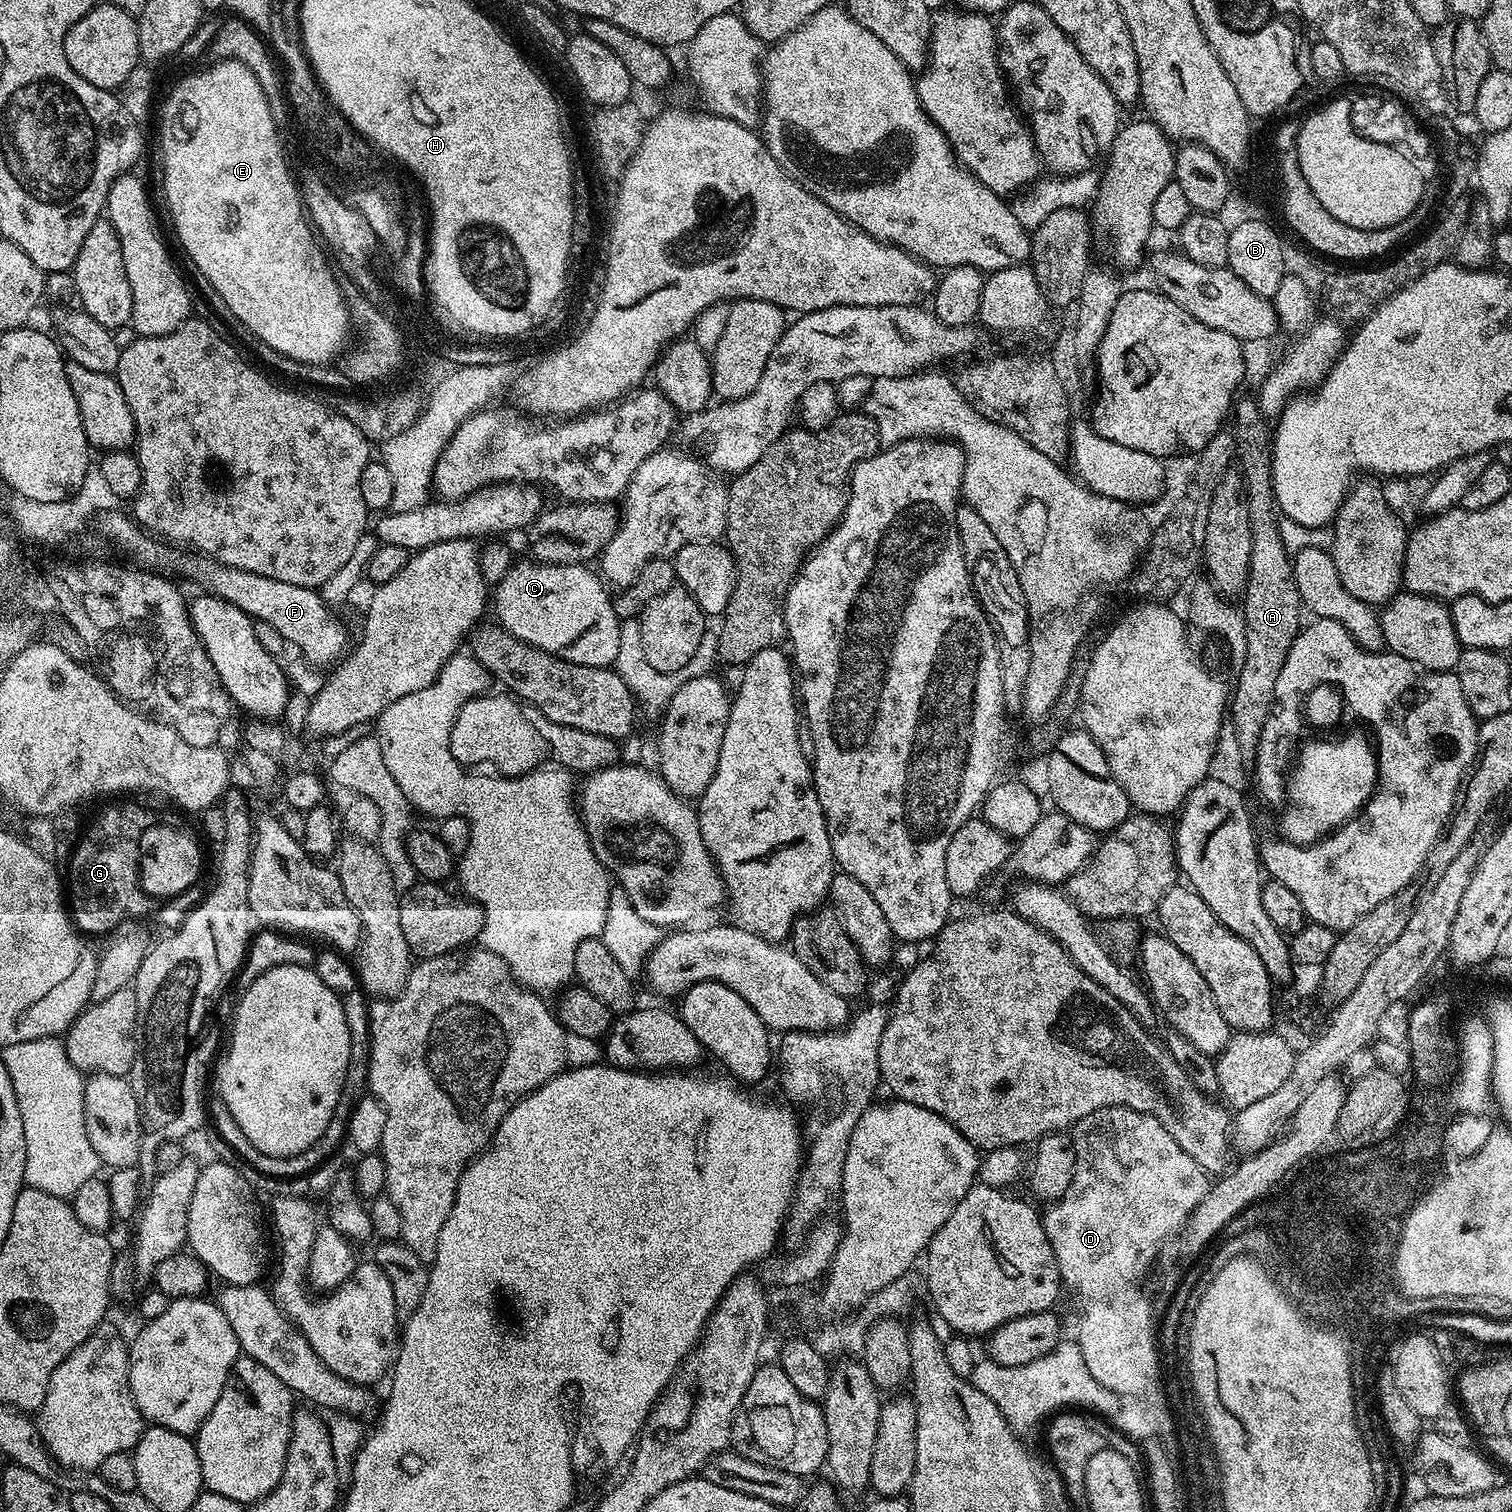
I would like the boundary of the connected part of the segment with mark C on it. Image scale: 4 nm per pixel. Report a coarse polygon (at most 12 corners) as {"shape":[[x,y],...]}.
{"shape":[[517,559],[503,628],[575,664],[615,665],[622,620],[587,563]]}

